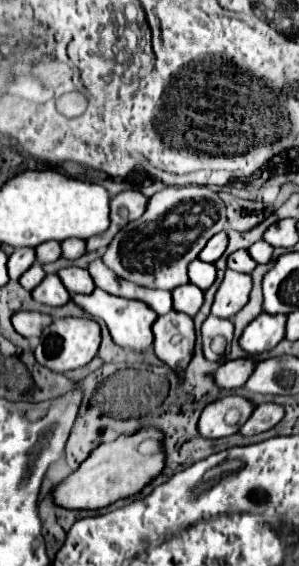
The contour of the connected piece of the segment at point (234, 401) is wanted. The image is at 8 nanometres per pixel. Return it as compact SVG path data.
M228 395L218 401L212 401L202 411L202 417L198 423L198 431L202 433L202 437L218 439L218 437L226 437L226 435L232 435L238 431L238 425L230 427L224 423L224 415L230 407L238 407L242 411L242 421L246 421L254 411L254 403L250 403L248 399L238 397L238 395Z

